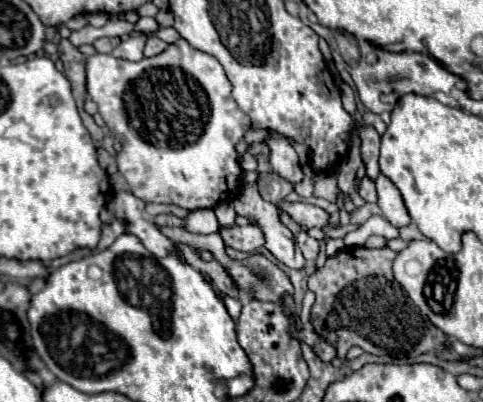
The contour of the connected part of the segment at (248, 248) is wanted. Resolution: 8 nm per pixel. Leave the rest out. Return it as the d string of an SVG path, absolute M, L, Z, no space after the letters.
M254 224L218 226L218 234L222 236L226 246L230 246L238 252L254 252L256 248L260 248L264 244L264 236L262 236L260 228L256 228Z

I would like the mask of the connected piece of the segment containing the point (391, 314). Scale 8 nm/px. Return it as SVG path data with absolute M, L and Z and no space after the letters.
M344 248L308 278L308 288L316 294L310 322L314 332L336 348L340 360L346 358L352 346L360 346L368 354L392 358L416 358L426 352L436 354L450 348L448 336L412 304L396 282L392 274L396 256L398 252L390 248Z

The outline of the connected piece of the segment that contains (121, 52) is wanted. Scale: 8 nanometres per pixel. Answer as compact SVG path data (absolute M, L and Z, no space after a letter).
M148 34L128 36L126 40L122 40L122 42L112 50L112 56L116 56L116 58L124 58L124 60L132 60L132 62L138 62L138 60L144 58L142 50L144 50L146 40L148 40Z

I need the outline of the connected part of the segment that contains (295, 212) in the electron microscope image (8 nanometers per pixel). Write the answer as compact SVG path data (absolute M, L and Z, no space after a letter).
M282 200L278 204L278 208L288 214L296 224L300 224L304 230L306 228L312 228L312 226L328 226L328 214L318 208L318 206L312 206L312 204L304 204L304 202L288 202L288 200Z

